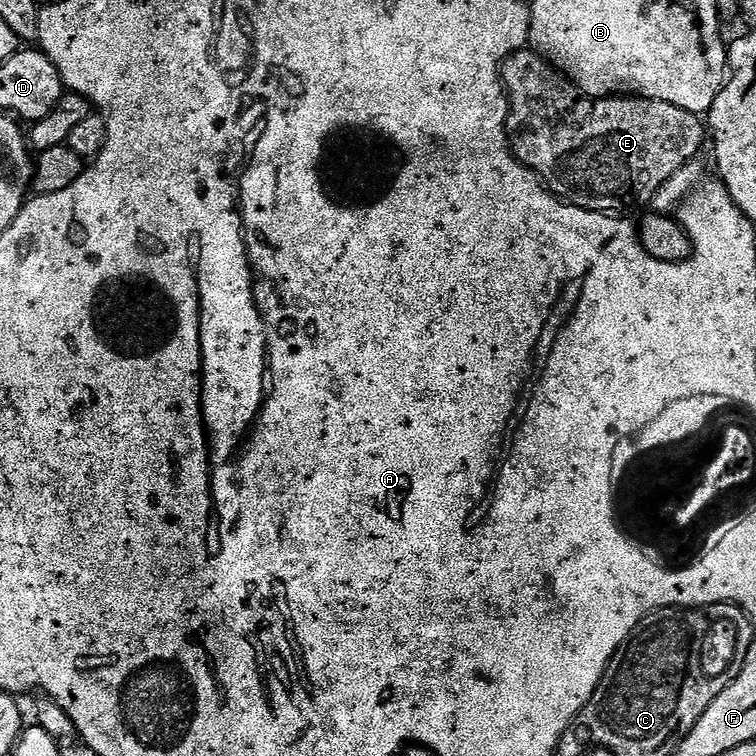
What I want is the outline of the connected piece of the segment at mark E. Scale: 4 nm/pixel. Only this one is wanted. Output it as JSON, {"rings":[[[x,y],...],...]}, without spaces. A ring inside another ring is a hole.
{"rings":[[[521,50],[508,57],[502,65],[502,75],[504,77],[504,90],[508,98],[508,139],[512,145],[512,153],[518,157],[522,163],[535,172],[541,180],[548,186],[548,191],[553,192],[560,199],[568,203],[585,208],[591,212],[607,212],[609,214],[623,213],[623,208],[640,208],[643,204],[648,204],[660,192],[663,184],[668,184],[696,155],[700,152],[704,140],[706,144],[706,124],[697,113],[690,110],[682,110],[682,106],[670,106],[670,102],[661,100],[641,100],[639,98],[625,98],[617,94],[607,98],[597,98],[586,96],[567,76],[556,71],[539,52],[535,50]]]}

